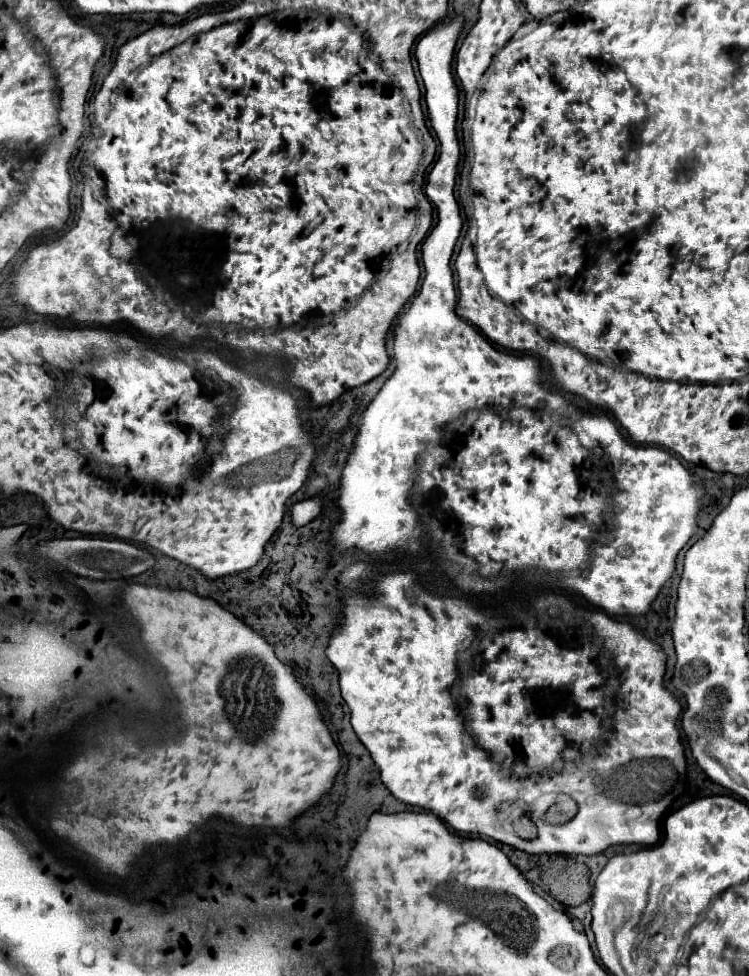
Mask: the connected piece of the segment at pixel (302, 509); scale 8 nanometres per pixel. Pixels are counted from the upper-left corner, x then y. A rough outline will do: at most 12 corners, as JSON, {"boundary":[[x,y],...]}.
{"boundary":[[321,498],[295,502],[291,524],[301,528],[321,514]]}

